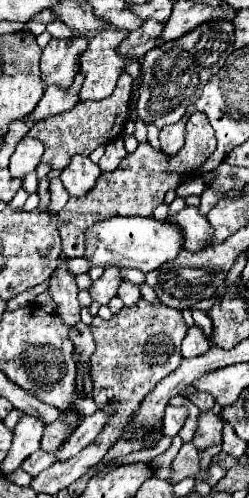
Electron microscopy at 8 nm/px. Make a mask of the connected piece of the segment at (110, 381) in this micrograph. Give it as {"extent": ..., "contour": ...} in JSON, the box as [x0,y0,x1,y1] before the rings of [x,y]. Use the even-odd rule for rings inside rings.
{"extent":[90,299,188,449],"contour":[[[140,299],[132,307],[122,307],[110,321],[94,319],[92,335],[96,341],[96,353],[90,361],[94,379],[92,399],[98,409],[102,409],[106,401],[116,401],[116,415],[100,431],[94,443],[102,443],[104,449],[110,449],[120,439],[124,425],[136,413],[138,403],[148,395],[148,391],[152,391],[152,387],[156,387],[166,375],[176,371],[182,361],[180,343],[186,331],[188,325],[178,309],[164,303],[148,303],[146,299]]]}

